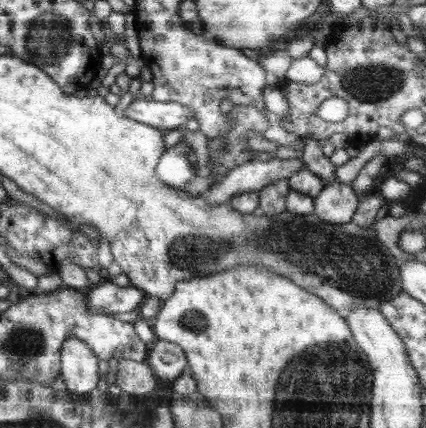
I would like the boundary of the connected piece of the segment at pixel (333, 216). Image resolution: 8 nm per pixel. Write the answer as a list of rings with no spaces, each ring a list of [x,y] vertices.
[[[330,182],[320,194],[313,198],[314,215],[335,224],[347,224],[358,207],[361,198],[354,193],[349,184]]]

